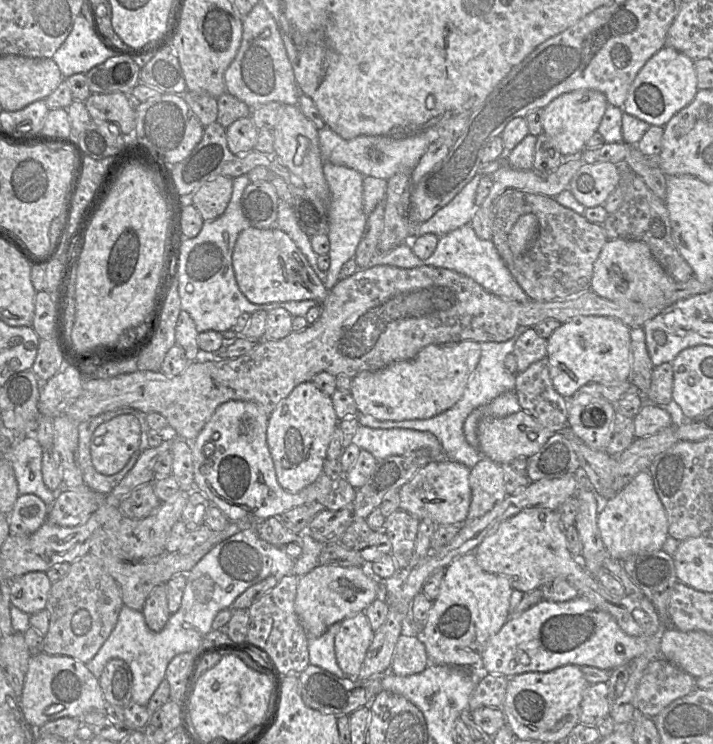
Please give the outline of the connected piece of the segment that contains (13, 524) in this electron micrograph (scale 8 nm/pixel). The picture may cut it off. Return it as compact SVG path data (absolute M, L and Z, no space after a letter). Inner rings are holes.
M19 495L8 515L11 535L30 535L47 521L49 507L36 495Z

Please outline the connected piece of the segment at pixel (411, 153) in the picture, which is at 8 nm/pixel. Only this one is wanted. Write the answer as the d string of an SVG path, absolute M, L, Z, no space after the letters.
M324 126L318 129L318 137L324 163L346 166L358 171L363 176L388 181L397 173L411 173L426 152L435 134L434 130L427 130L403 139L394 139L387 136L358 136L345 139L329 127Z

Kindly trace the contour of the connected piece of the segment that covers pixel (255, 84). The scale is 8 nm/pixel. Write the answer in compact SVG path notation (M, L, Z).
M259 1L242 18L243 35L238 52L224 74L227 92L257 108L268 102L298 105L301 92L276 22L265 5Z

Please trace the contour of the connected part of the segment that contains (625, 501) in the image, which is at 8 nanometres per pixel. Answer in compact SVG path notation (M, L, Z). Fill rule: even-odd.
M649 470L640 472L614 497L604 500L598 528L609 555L619 561L639 553L662 549L668 534L668 518Z

